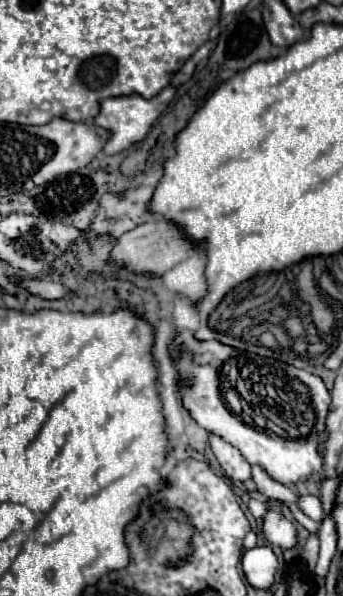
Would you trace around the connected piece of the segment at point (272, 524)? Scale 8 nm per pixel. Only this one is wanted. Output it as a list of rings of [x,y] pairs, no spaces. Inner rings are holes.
[[[270,501],[266,507],[268,507],[268,513],[264,515],[264,537],[276,547],[292,549],[298,541],[294,525],[280,513],[278,501]]]

